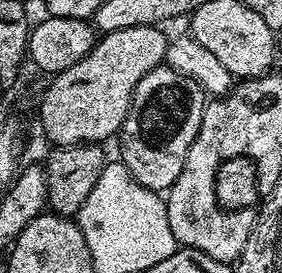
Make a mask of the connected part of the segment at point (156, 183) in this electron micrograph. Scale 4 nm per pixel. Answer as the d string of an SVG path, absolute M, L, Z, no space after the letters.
M165 63L150 69L135 84L131 106L125 115L125 123L119 128L117 142L123 156L121 163L141 187L166 191L177 175L181 175L189 147L199 134L204 104L203 90Z

